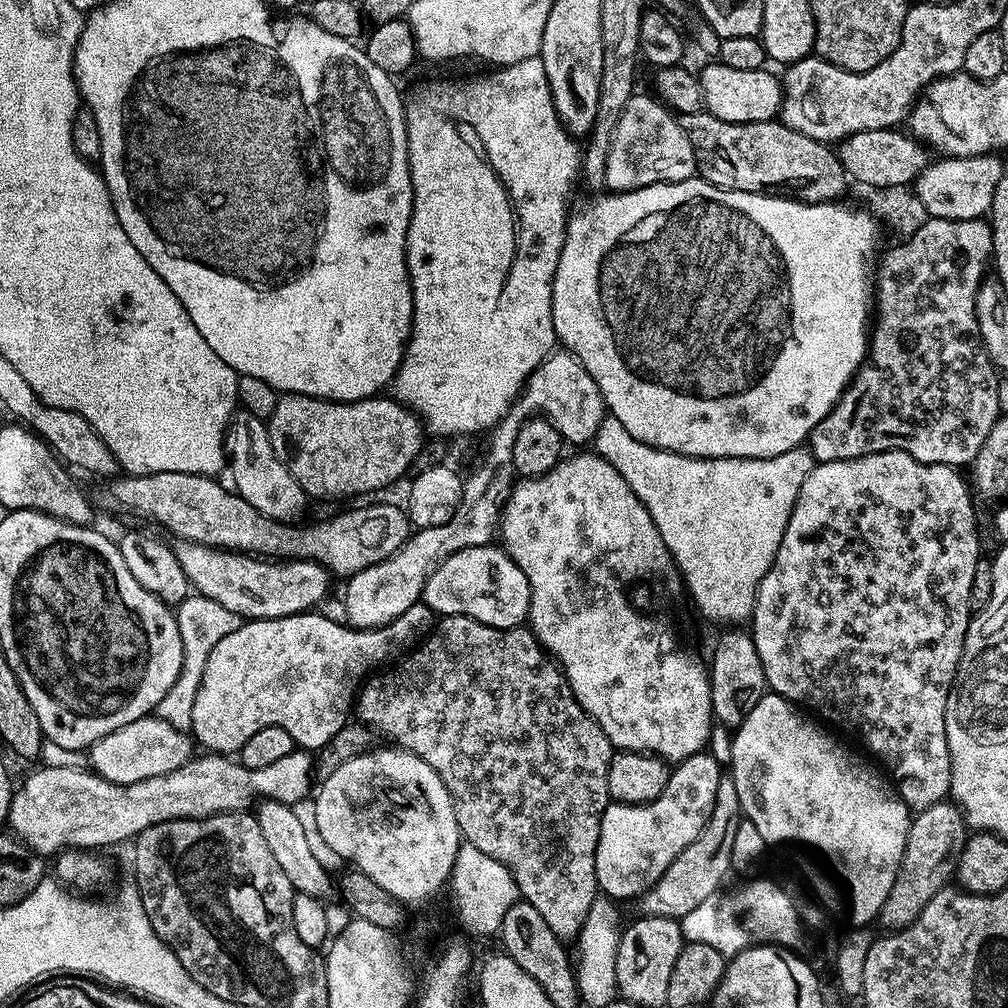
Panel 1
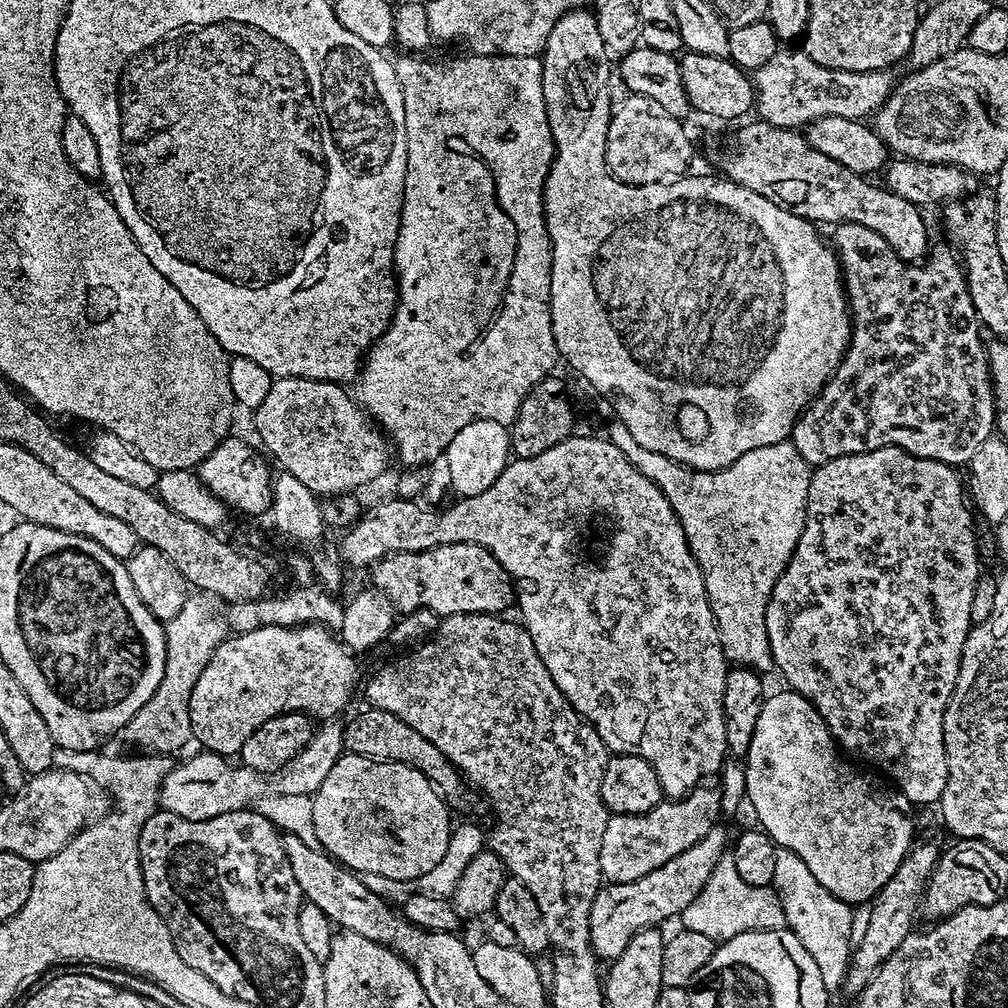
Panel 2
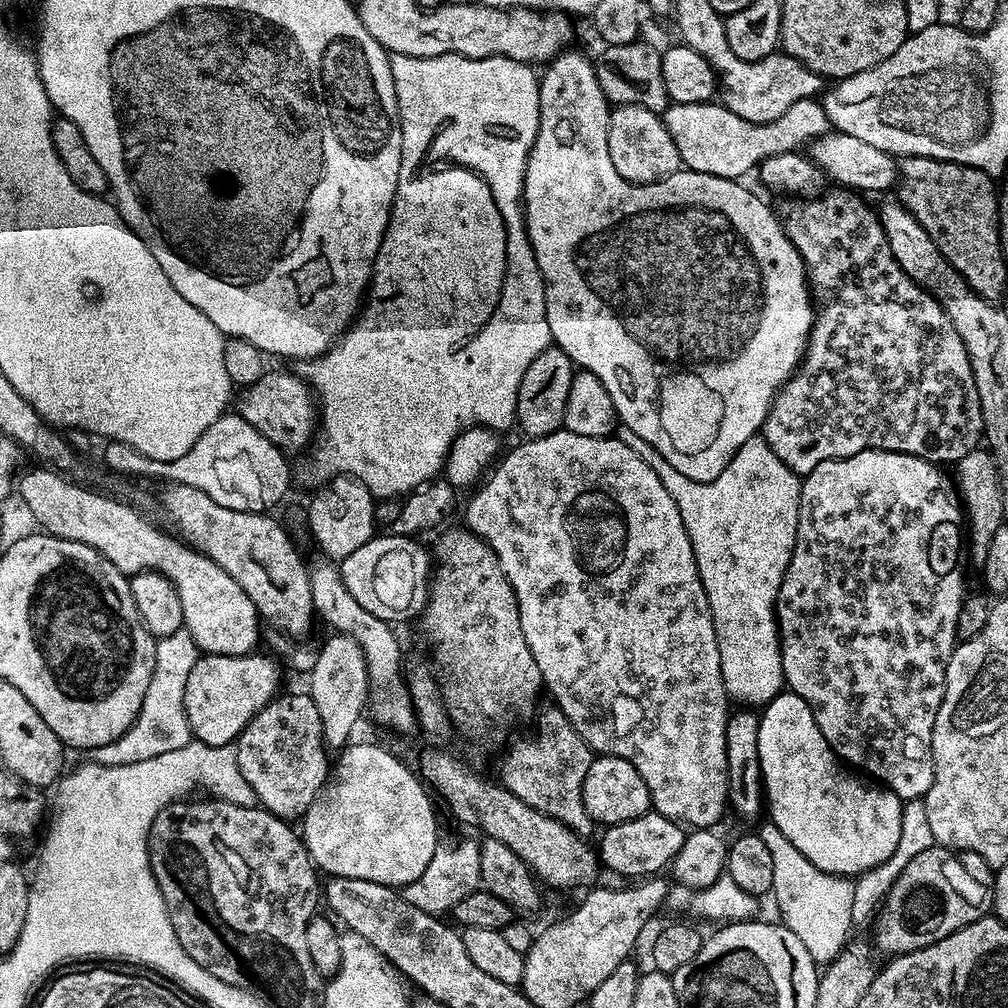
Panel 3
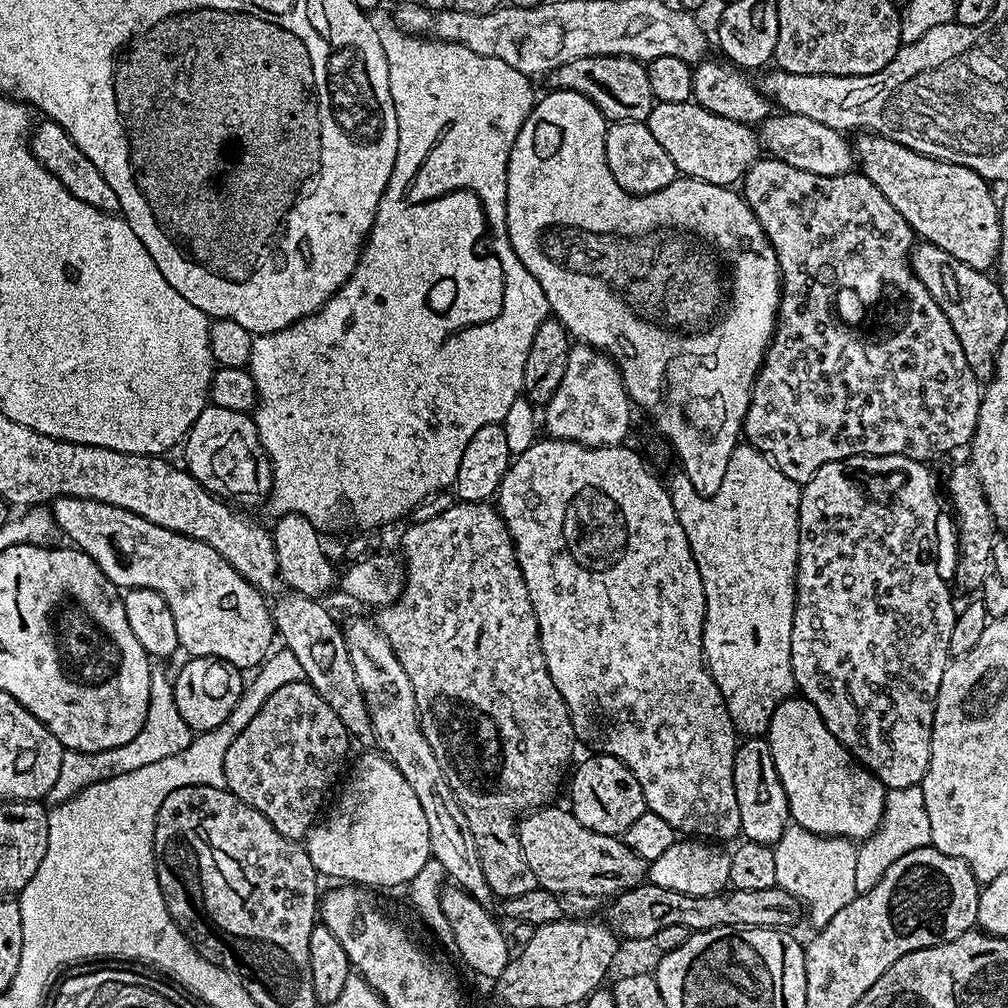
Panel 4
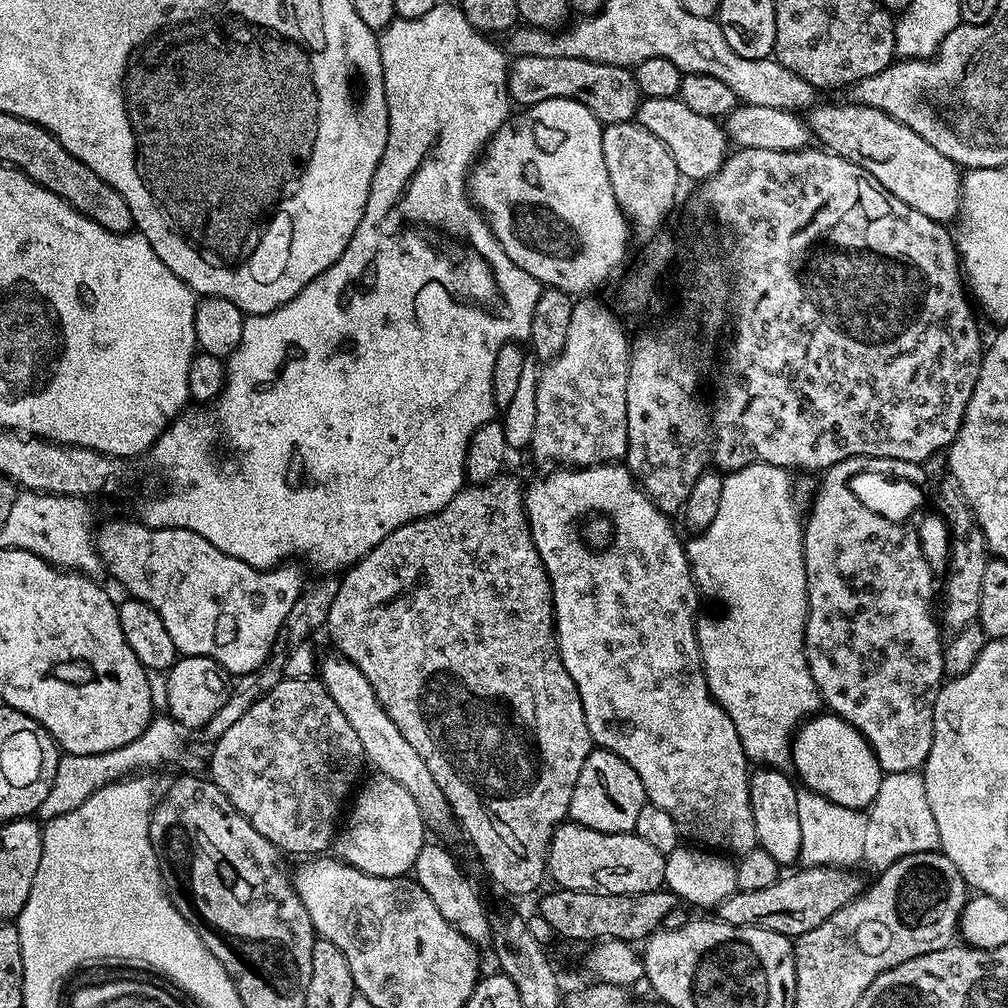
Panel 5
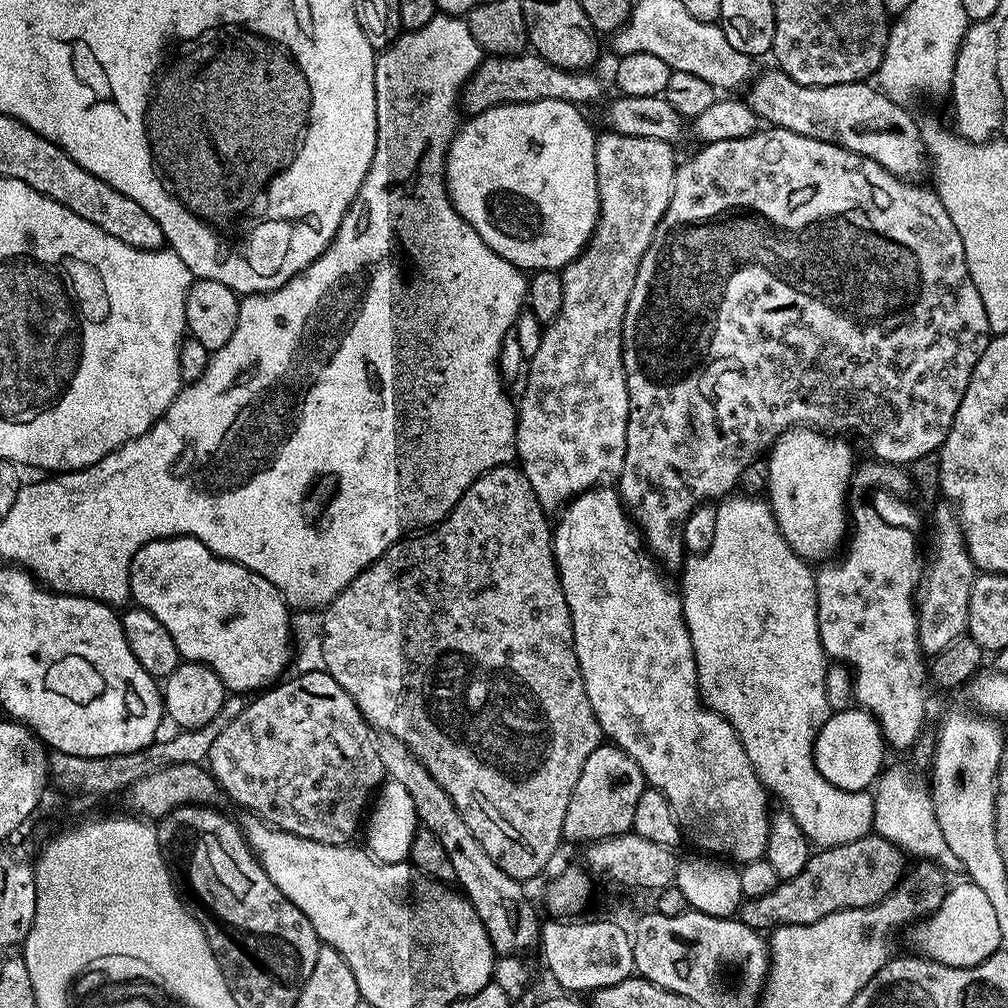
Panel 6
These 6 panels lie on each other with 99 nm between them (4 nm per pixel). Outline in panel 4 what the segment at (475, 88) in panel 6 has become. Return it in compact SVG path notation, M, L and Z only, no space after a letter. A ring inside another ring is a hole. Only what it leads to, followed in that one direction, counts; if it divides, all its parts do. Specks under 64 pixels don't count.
M591 56L590 58L574 58L574 62L566 62L549 72L546 83L552 90L574 90L582 94L604 116L605 120L647 121L653 106L650 76L647 67L641 61L629 56Z

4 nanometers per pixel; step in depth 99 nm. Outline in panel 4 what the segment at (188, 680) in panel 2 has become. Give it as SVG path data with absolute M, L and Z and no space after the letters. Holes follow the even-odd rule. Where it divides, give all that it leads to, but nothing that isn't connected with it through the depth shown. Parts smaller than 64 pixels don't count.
M159 664L153 665L150 676L150 702L142 731L139 731L125 746L112 747L110 750L84 752L65 749L57 781L47 792L45 803L49 807L56 807L100 781L142 769L161 758L181 753L189 745L193 735L192 730L186 726L185 719L178 712L171 677L167 676Z

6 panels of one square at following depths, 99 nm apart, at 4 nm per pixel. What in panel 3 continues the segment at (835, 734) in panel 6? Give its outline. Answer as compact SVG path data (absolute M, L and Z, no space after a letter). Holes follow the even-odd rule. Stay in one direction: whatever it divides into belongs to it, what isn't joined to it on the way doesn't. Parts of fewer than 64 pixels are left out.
M781 692L763 705L759 717L758 762L764 775L766 812L772 815L771 827L786 834L786 838L790 838L790 842L794 842L794 846L798 846L798 850L802 850L802 854L818 866L818 870L829 872L832 876L856 878L872 867L886 863L894 854L902 834L904 804L900 797L845 767L836 751L826 742L822 730L818 730L812 707L797 692Z

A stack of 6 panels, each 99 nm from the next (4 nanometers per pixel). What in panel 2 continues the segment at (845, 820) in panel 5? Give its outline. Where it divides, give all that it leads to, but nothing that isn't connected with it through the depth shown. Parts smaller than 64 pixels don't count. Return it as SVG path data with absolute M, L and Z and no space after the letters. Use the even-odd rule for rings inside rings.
M777 847L771 885L786 915L786 926L814 958L824 988L829 994L839 993L850 962L849 934L853 907L826 890L814 874L810 874L810 866L806 866L806 862L802 862L802 858L789 848Z

